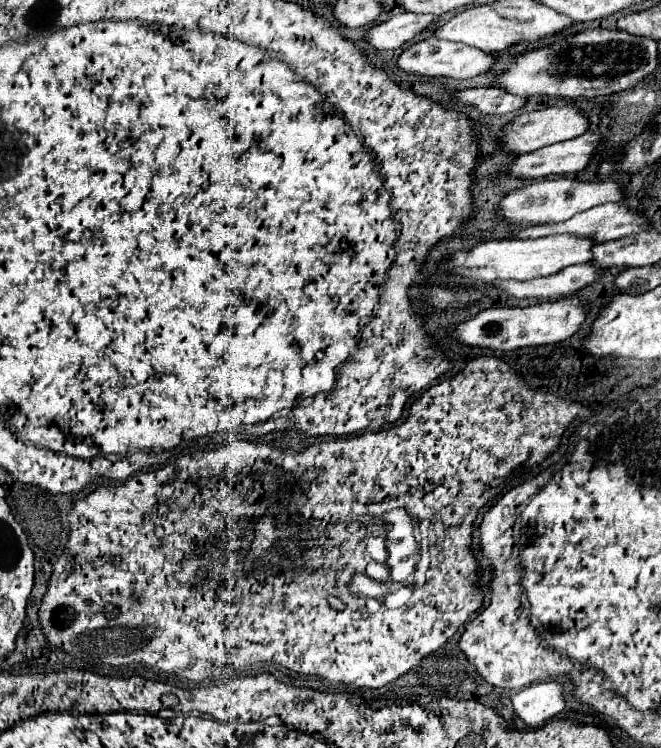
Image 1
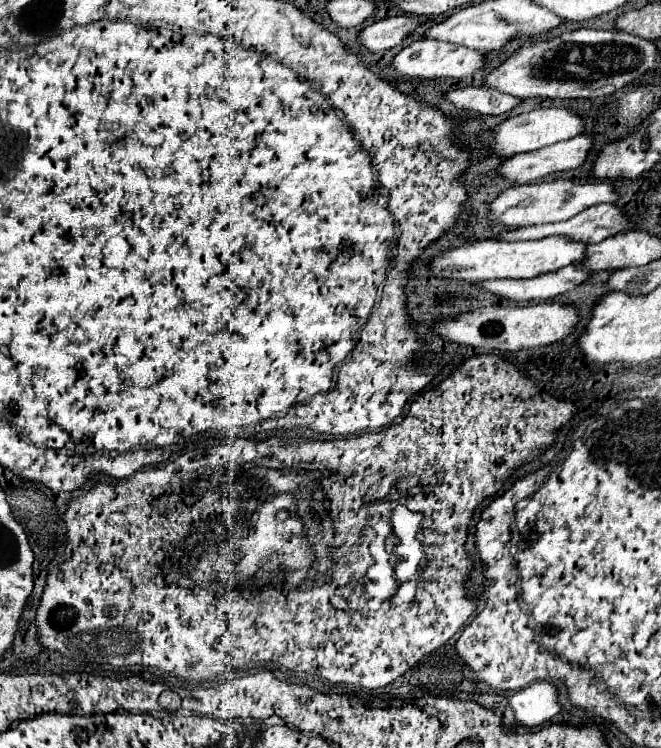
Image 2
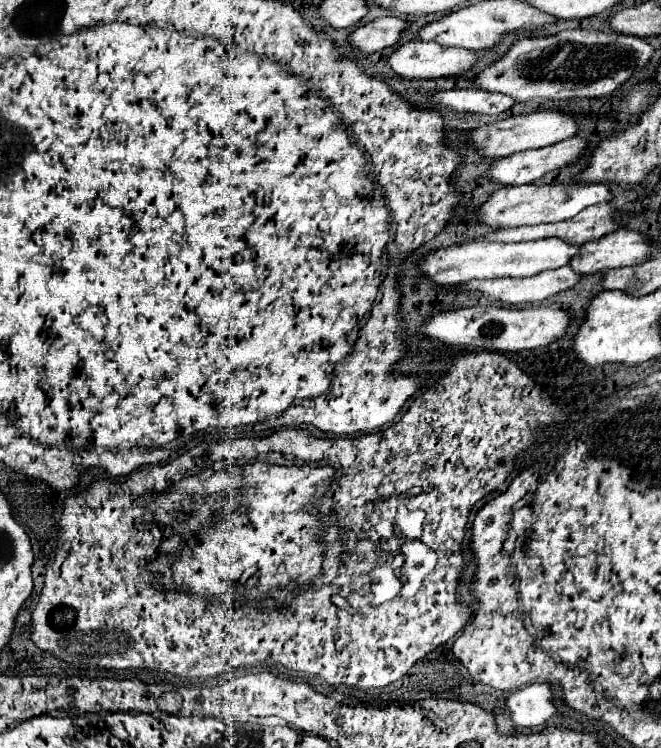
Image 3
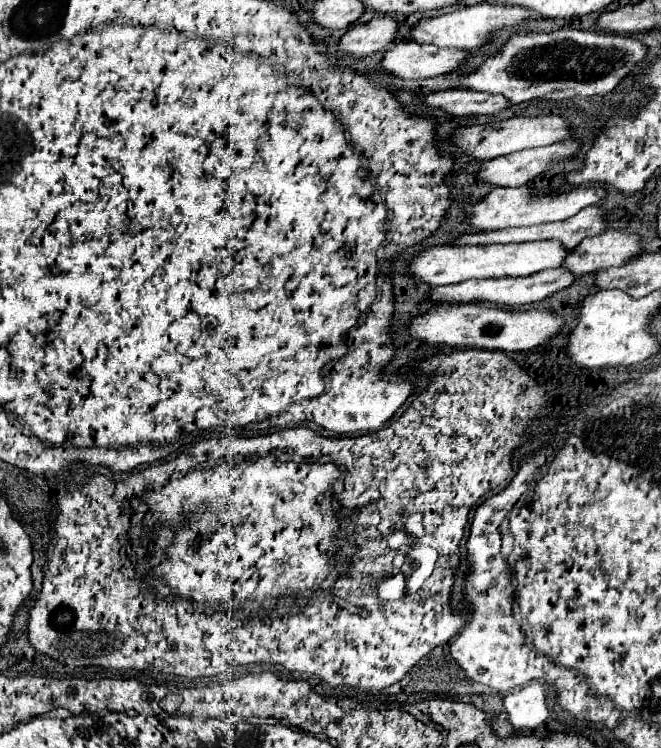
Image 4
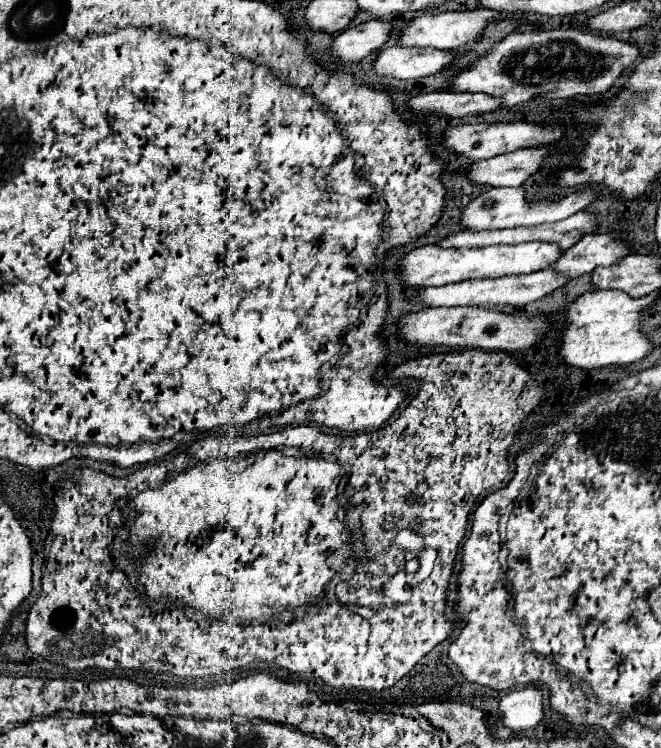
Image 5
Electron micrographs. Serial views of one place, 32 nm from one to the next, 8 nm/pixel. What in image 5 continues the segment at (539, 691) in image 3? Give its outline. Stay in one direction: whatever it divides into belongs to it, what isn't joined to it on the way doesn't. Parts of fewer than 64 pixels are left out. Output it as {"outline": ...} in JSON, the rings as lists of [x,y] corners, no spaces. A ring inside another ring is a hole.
{"outline":[[[530,684],[522,690],[512,690],[500,700],[500,714],[504,726],[512,730],[528,730],[542,722],[544,704],[538,684]]]}

